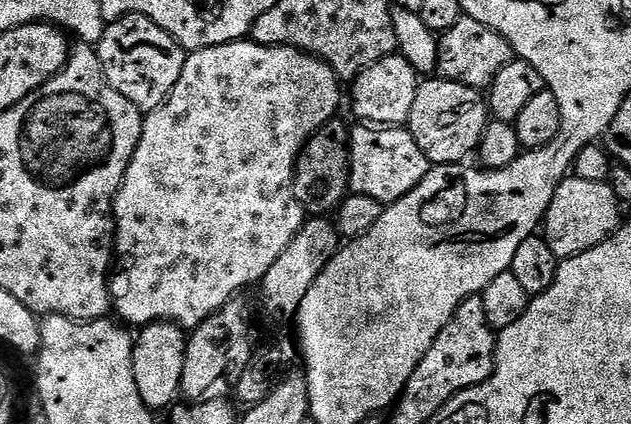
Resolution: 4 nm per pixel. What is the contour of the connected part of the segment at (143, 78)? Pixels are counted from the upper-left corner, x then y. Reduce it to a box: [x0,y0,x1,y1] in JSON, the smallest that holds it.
[95,16,187,114]

